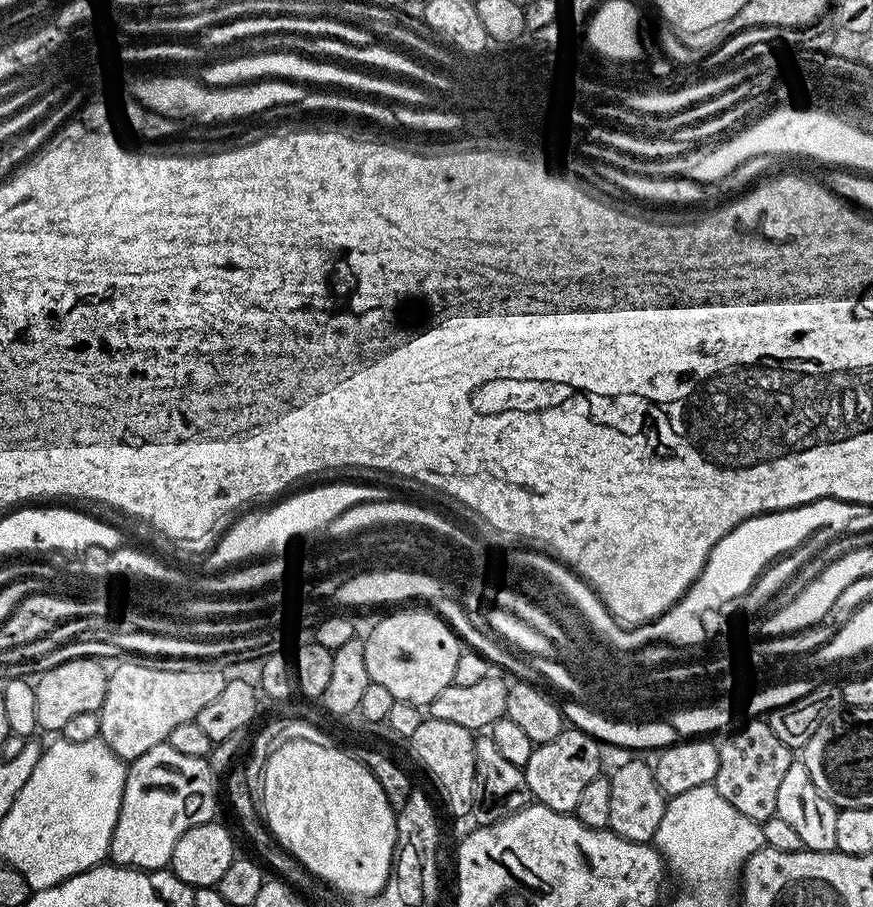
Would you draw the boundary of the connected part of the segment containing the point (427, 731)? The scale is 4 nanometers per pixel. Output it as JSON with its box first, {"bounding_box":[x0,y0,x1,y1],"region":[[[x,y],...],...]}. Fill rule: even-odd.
{"bounding_box":[410,718,476,816],"region":[[[425,718],[422,726],[414,730],[410,738],[412,752],[416,760],[432,775],[434,783],[444,795],[444,804],[456,816],[468,816],[472,811],[476,793],[476,775],[474,774],[474,746],[476,736],[473,729],[458,726],[458,722],[438,722]]]}

